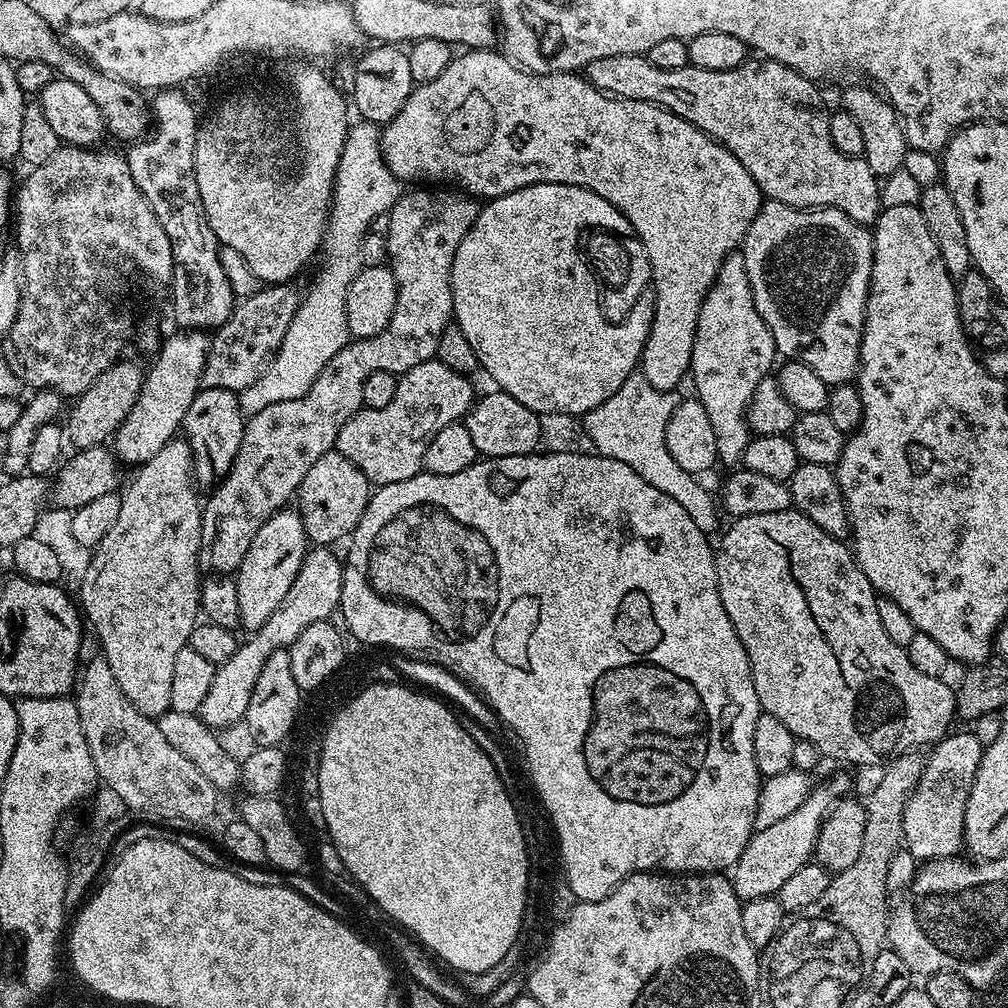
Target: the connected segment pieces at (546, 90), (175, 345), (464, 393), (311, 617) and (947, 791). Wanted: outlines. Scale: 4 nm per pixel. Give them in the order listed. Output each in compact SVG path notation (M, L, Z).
M468 50L460 55L448 63L446 70L442 70L442 74L434 78L434 82L415 85L410 98L406 98L406 106L398 110L398 114L389 124L383 125L380 134L380 149L386 166L401 182L437 180L440 183L437 185L455 186L459 191L473 198L484 196L485 201L496 200L514 190L522 190L526 186L535 184L569 184L590 190L598 194L598 198L606 198L610 206L614 206L628 219L628 228L634 233L636 239L642 242L652 267L650 284L653 289L656 287L654 289L656 313L652 329L646 338L646 346L640 355L639 371L646 378L646 382L650 382L650 386L658 390L670 392L679 389L680 379L683 376L685 379L692 367L692 347L698 322L698 310L702 310L702 302L722 262L730 253L741 247L744 235L748 233L750 222L754 222L762 203L760 187L754 182L754 178L750 178L746 166L742 166L742 162L738 162L738 158L730 154L730 150L726 150L702 129L695 128L693 124L686 122L678 114L671 112L669 108L651 104L649 100L622 100L619 96L609 96L606 92L599 92L589 80L584 79L583 75L574 72L551 72L545 76L537 76L535 72L525 72L523 68L519 68L507 56L496 50Z
M180 330L161 343L152 369L147 369L144 385L122 426L114 437L114 451L121 465L139 466L154 458L181 431L186 410L201 389L200 379L206 366L209 337L200 330Z
M435 358L414 366L397 379L394 398L390 398L390 403L381 408L361 408L352 415L350 422L346 422L346 426L342 426L342 430L338 430L335 451L350 458L350 462L354 462L354 466L366 474L369 485L379 486L414 478L424 467L426 446L430 446L434 434L438 434L442 426L463 421L471 410L474 395L468 380L471 379L465 373L450 370L450 366Z
M316 546L304 555L302 566L298 570L298 576L294 578L294 586L290 586L290 590L286 594L286 598L282 598L282 602L278 606L278 610L274 610L274 614L270 614L270 618L264 625L254 633L247 637L248 641L241 643L236 649L234 658L230 658L230 662L219 665L214 674L214 682L210 682L210 691L206 693L206 702L202 702L199 710L199 717L213 730L221 730L220 728L228 728L231 724L239 725L246 714L246 706L250 706L250 694L254 690L254 684L258 682L258 676L262 674L262 666L266 666L266 658L270 658L270 654L277 648L288 648L298 638L298 634L302 634L302 630L306 630L306 626L314 626L314 622L322 622L329 619L333 613L339 609L340 595L342 594L342 582L344 581L344 566L341 557L335 556L335 551L329 550L324 546Z
M971 730L955 732L953 731L945 736L939 744L935 745L927 753L922 778L918 782L916 789L910 793L908 805L904 811L904 838L902 844L906 851L918 862L952 858L959 853L956 852L959 848L963 849L965 847L964 819L966 818L966 802L970 798L970 790L972 789L972 783L978 770L978 762L982 758L985 745L980 744L978 738L974 738Z

